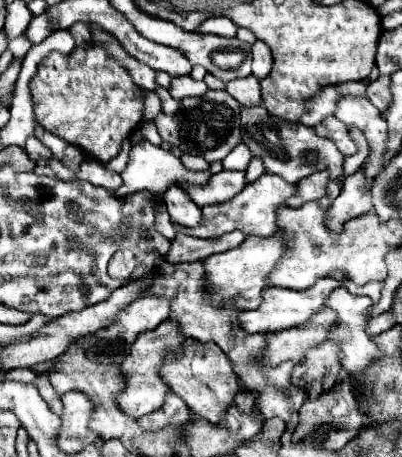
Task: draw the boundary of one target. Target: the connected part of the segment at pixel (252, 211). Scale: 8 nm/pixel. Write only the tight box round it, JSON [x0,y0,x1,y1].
[174,173,294,239]

